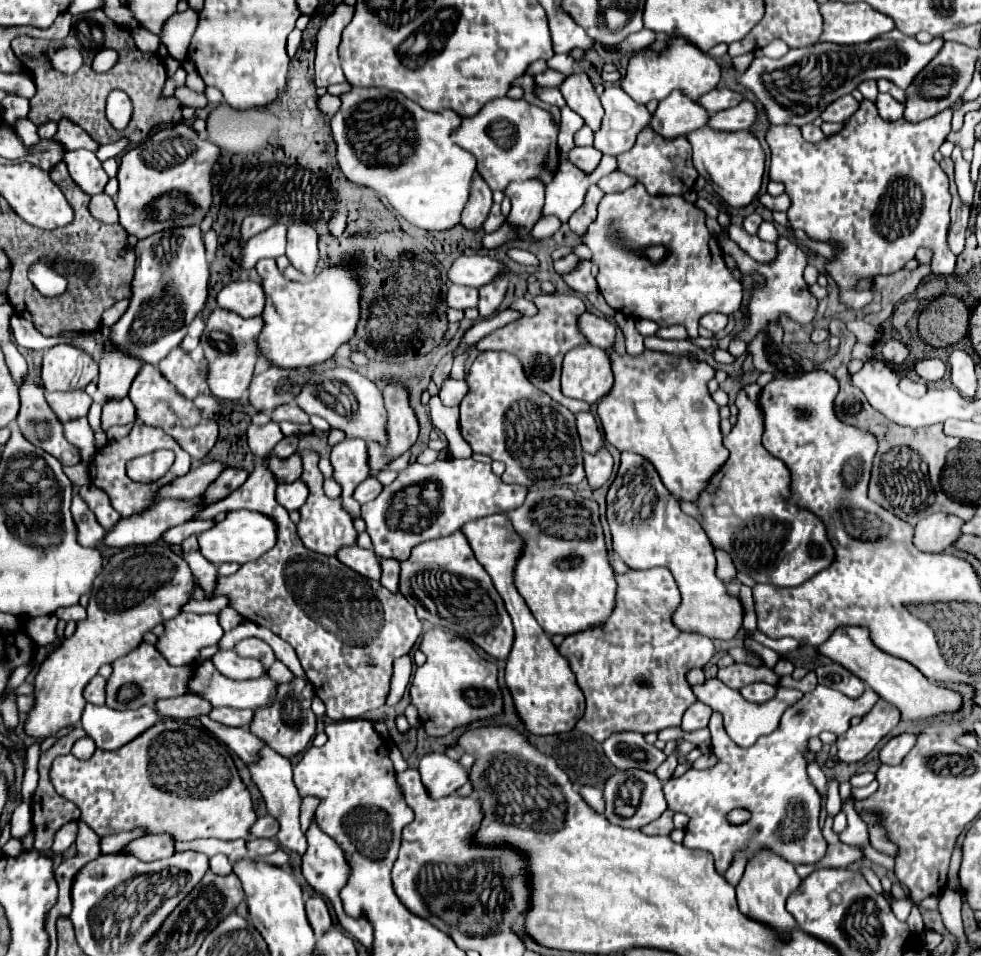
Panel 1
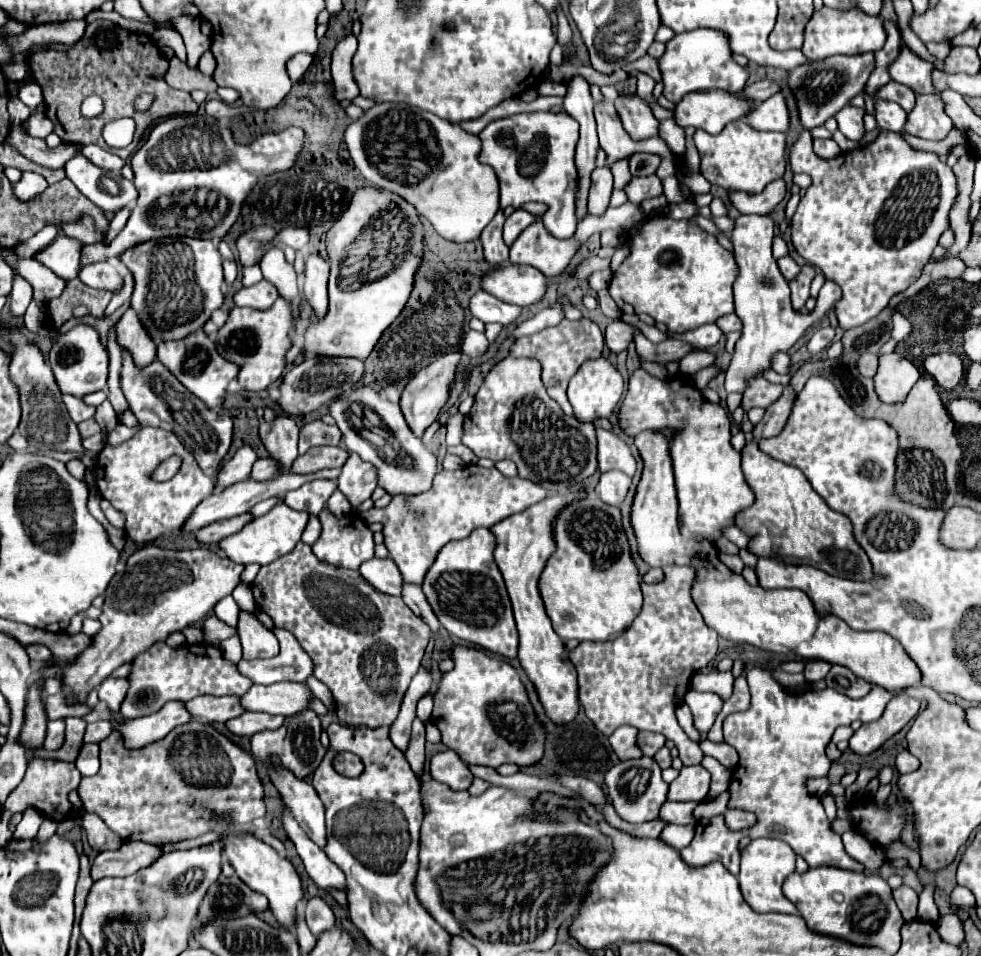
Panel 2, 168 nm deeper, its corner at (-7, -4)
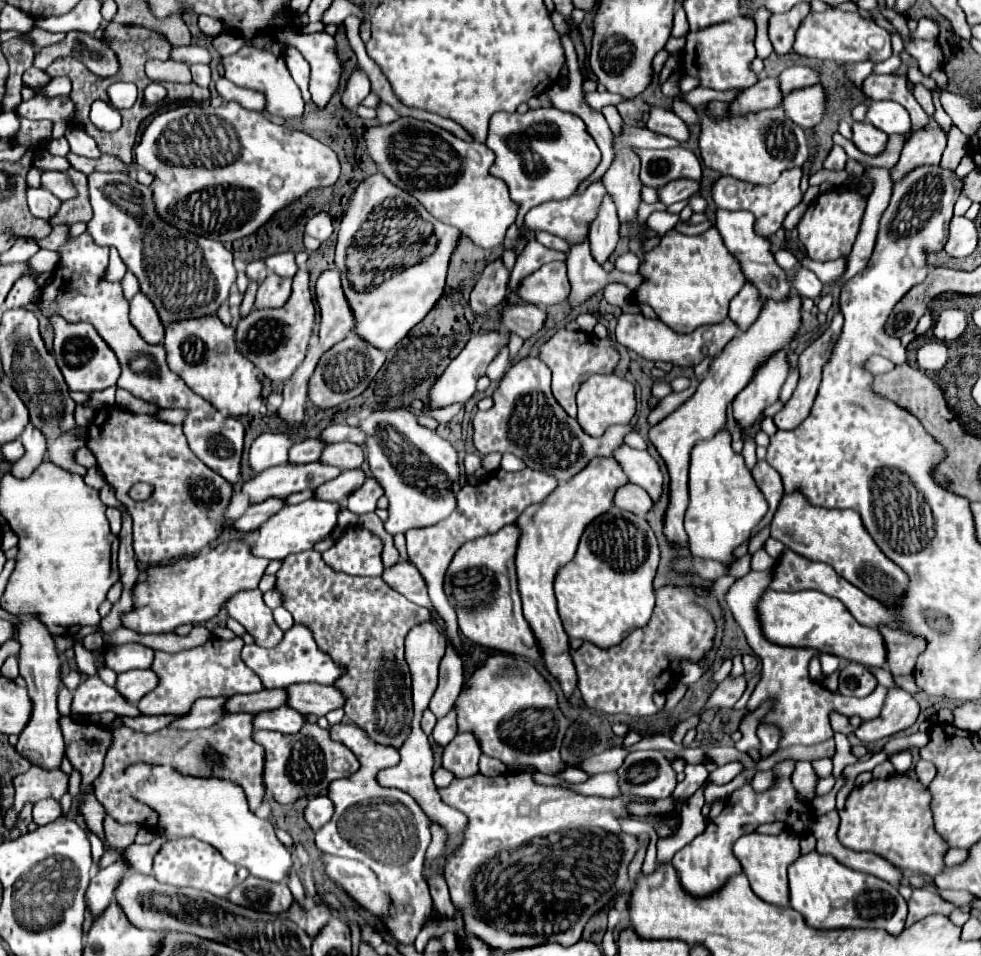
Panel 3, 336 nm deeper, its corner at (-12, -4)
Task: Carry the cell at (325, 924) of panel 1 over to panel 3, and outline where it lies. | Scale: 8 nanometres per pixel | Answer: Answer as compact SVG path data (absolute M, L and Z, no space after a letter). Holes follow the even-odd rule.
M324 903L314 905L312 909L306 911L306 933L314 939L318 935L318 931L328 923L330 919L330 911Z

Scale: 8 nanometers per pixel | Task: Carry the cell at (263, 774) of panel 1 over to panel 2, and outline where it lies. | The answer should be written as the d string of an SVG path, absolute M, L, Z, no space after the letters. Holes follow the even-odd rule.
M283 807L283 829L287 833L287 837L295 843L297 853L305 865L307 875L321 887L341 887L345 889L345 875L343 871L325 855L323 849L319 849L299 827L299 823L295 823L293 815L287 811L287 807Z

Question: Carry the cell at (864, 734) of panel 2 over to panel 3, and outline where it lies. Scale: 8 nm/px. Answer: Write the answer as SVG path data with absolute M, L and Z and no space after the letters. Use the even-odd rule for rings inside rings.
M888 689L880 715L876 719L862 721L862 725L854 733L862 743L878 741L909 728L916 722L919 714L919 703L910 693L902 689Z

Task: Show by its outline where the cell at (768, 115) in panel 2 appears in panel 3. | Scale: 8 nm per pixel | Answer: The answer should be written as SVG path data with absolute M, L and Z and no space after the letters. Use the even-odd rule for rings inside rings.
M812 85L786 95L782 107L786 109L786 115L794 123L798 123L804 129L810 129L822 121L826 101L828 101L826 89L822 85Z

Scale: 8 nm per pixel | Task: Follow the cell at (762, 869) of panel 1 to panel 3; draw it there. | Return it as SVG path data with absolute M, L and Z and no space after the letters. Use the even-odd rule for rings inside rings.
M784 831L780 835L762 835L762 833L746 833L732 847L736 859L740 861L746 877L750 879L752 891L766 903L772 905L788 905L788 877L786 869L800 857L800 835L792 831Z

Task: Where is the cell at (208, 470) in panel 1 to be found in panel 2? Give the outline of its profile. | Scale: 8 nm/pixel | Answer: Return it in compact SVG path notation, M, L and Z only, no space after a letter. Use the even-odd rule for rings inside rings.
M241 447L217 473L217 479L215 479L215 487L217 489L223 489L223 487L229 487L237 481L245 481L251 473L251 467L253 463L257 461L257 453L253 451L253 447Z

